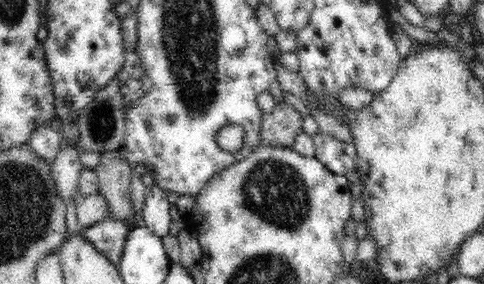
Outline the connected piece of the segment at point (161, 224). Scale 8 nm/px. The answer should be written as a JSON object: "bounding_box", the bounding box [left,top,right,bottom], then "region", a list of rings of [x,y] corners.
{"bounding_box":[143,185,172,237],"region":[[[148,185],[143,202],[143,223],[147,228],[162,237],[170,232],[172,204],[167,199],[167,191],[157,185]]]}

